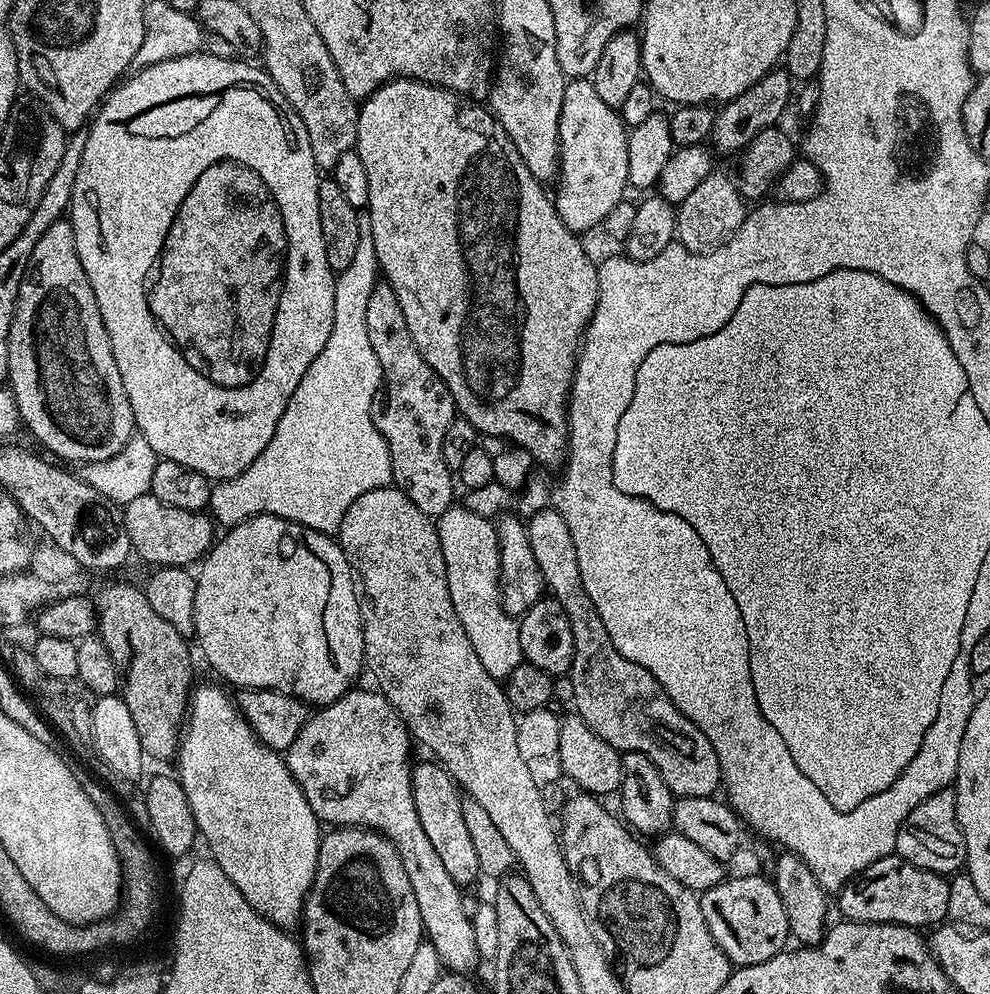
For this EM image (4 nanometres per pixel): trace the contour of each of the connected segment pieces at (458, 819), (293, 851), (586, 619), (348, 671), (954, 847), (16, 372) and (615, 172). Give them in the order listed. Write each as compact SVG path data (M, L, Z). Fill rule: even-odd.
M439 763L412 765L412 789L414 790L414 806L418 806L418 819L422 821L422 830L426 830L426 838L434 846L438 858L442 858L442 866L446 866L450 878L461 886L472 886L482 873L478 866L478 854L470 839L470 833L462 818L462 792L447 769Z
M204 684L201 688L199 685L190 697L178 749L178 779L190 802L197 833L208 843L211 859L222 866L222 874L238 886L238 894L242 894L262 918L292 930L295 924L297 927L301 923L304 899L316 873L322 825L314 810L310 810L306 794L302 794L298 782L294 782L287 759L256 737L235 699L216 684Z
M551 506L539 508L537 512L527 517L528 541L530 550L534 550L534 562L538 562L538 570L544 579L544 587L566 610L566 618L570 618L570 634L574 634L574 658L572 659L572 700L576 703L575 715L584 720L586 726L600 739L604 739L610 746L621 754L626 752L641 752L658 766L662 774L662 782L673 794L673 797L681 796L711 796L721 787L720 763L718 754L714 754L714 746L710 746L710 738L686 718L670 702L666 690L638 662L630 662L630 658L622 658L618 654L610 633L606 631L606 625L602 623L602 617L598 615L598 609L594 602L590 602L590 594L586 594L586 586L582 586L582 570L578 570L578 550L574 550L574 538L570 535L570 526L566 526L566 518L562 518L560 511Z
M267 514L262 516L249 516L247 520L244 520L240 524L231 525L227 529L228 532L224 537L217 539L215 543L213 543L212 547L209 548L207 556L204 557L203 560L199 561L198 569L200 568L200 572L197 571L195 573L196 578L196 589L194 590L194 626L196 627L196 631L194 633L194 640L197 640L200 643L200 648L204 651L204 656L208 659L208 664L213 668L214 671L217 672L218 675L221 676L219 679L221 681L229 680L230 683L236 684L235 687L237 689L241 688L273 688L274 690L278 690L279 692L285 692L288 696L297 696L300 700L303 700L305 704L309 706L323 706L325 704L332 704L338 698L342 698L346 693L350 691L350 689L357 683L356 675L359 674L360 668L365 667L364 663L364 622L362 619L362 600L358 595L358 584L354 579L354 573L352 571L352 565L348 563L348 559L346 558L346 554L340 549L339 543L329 533L319 532L318 530L314 530L313 528L307 528L306 526L302 526L301 524L294 523L293 520L284 520L280 516L269 516Z
M949 786L930 794L921 804L914 804L906 813L900 827L896 829L896 851L895 855L900 856L906 862L910 862L919 868L925 868L931 872L941 874L956 874L966 864L966 838L964 831L958 822L958 810L956 809L956 789Z
M71 219L56 220L35 243L34 250L30 254L30 262L26 266L18 290L8 345L10 346L10 362L8 363L6 380L10 385L12 395L16 398L16 408L20 411L23 427L25 429L28 427L53 452L53 454L51 453L53 457L61 456L61 458L56 457L61 461L80 460L79 462L96 463L118 455L136 432L136 419L132 413L130 398L126 398L126 386L122 386L122 374L118 374L118 362L114 362L114 354L110 350L110 338L106 334L106 326L102 322L102 314L98 310L98 302L94 298L94 290L90 290L90 278L86 278L86 270L82 270L82 262L78 258Z
M572 78L567 81L565 94L562 98L561 116L558 122L560 135L559 175L554 203L556 213L571 232L585 234L591 228L599 229L603 225L606 214L618 206L618 202L625 199L624 188L629 187L628 167L626 166L626 146L628 145L629 129L620 118L620 113L615 108L606 106L601 96L594 91L591 79Z

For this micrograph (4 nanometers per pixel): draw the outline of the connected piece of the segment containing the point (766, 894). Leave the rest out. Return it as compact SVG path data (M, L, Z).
M755 875L725 878L718 886L699 893L702 918L714 942L718 942L722 954L736 966L766 962L766 958L785 951L784 943L790 940L786 910L782 898L778 898L776 885L767 875Z

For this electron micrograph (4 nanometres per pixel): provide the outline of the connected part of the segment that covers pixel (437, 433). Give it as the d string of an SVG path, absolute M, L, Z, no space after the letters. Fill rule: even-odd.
M377 282L374 286L374 290L370 294L370 298L366 302L366 334L370 334L370 346L374 346L374 354L378 354L380 374L382 377L382 383L376 402L372 405L372 421L378 430L378 434L382 434L382 438L388 443L390 466L392 467L392 484L403 491L405 496L410 498L410 501L414 502L414 505L422 510L423 514L431 518L440 517L444 511L454 504L454 499L452 499L452 480L454 484L454 472L453 469L446 466L446 462L442 458L442 437L446 434L446 426L450 426L450 422L457 419L458 409L456 403L452 401L452 395L446 386L446 382L442 378L438 378L438 374L434 374L430 362L426 362L426 358L422 358L418 346L414 346L414 338L410 338L410 330L406 330L406 317L402 315L402 306L398 306L398 294L394 294L394 290L387 282Z

